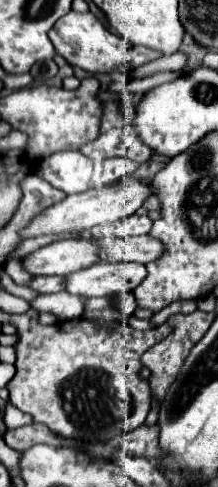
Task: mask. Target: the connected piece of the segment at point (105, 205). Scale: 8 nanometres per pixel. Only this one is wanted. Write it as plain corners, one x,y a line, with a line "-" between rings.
125,177
123,181
119,181
115,185
107,185
107,187
101,187
101,189
89,189
89,191
83,191
83,193
67,195
61,203
49,207
41,215
37,215
37,219
33,219
31,225
21,235
23,235
23,239
29,239
29,237
53,235
53,233
65,233
65,231
81,233
85,229
91,229
93,225
111,223
111,221
119,221
119,219
125,219
125,217
133,215
139,207
143,207
147,197
151,197
151,195
155,195
155,191
153,191
153,185
147,179

